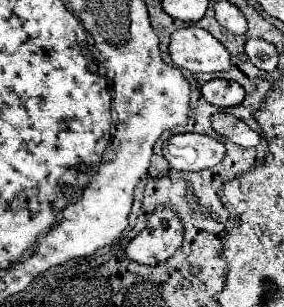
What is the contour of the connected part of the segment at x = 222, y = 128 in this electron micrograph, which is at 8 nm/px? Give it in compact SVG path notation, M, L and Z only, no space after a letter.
M228 113L212 115L212 129L242 147L256 147L260 143L260 135L256 131L252 131L246 123Z

